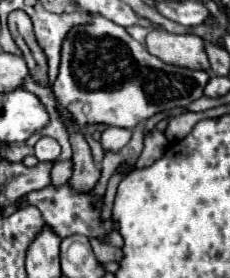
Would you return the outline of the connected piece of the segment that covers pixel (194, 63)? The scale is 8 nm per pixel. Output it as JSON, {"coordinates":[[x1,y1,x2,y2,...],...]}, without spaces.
{"coordinates":[[155,29,147,35,147,51,161,61,177,67,209,71,205,43,197,35,173,35,165,29]]}

